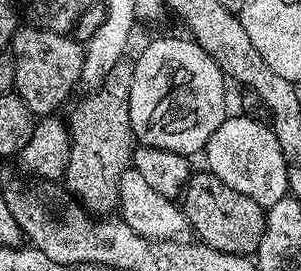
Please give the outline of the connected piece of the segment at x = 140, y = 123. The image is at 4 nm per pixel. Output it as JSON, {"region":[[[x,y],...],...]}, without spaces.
{"region":[[[189,36],[158,37],[151,45],[146,45],[133,62],[134,74],[130,84],[130,122],[135,138],[141,144],[151,145],[164,151],[176,151],[187,155],[201,154],[212,133],[220,127],[228,116],[226,110],[227,78],[222,68],[197,45]]]}

